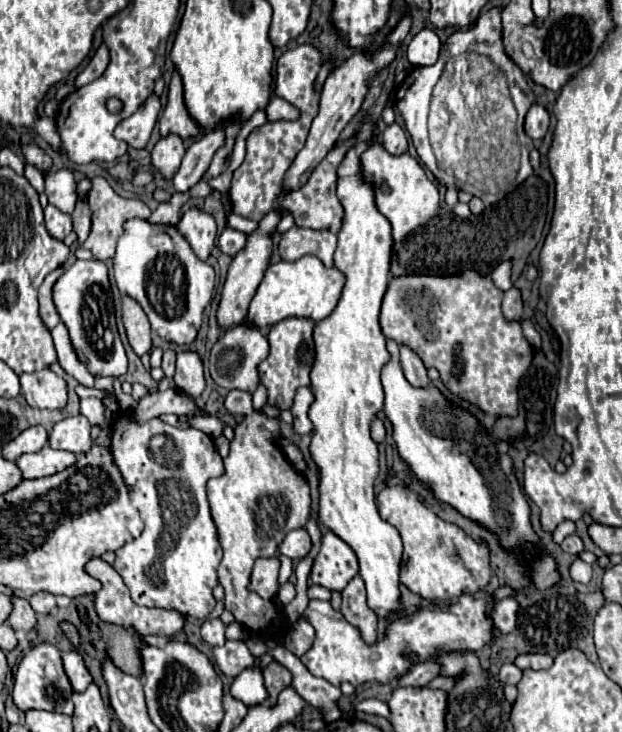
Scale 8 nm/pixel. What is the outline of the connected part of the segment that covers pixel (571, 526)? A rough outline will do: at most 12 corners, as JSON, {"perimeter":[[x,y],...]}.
{"perimeter":[[561,522],[553,532],[553,542],[561,544],[575,532],[575,522]]}

